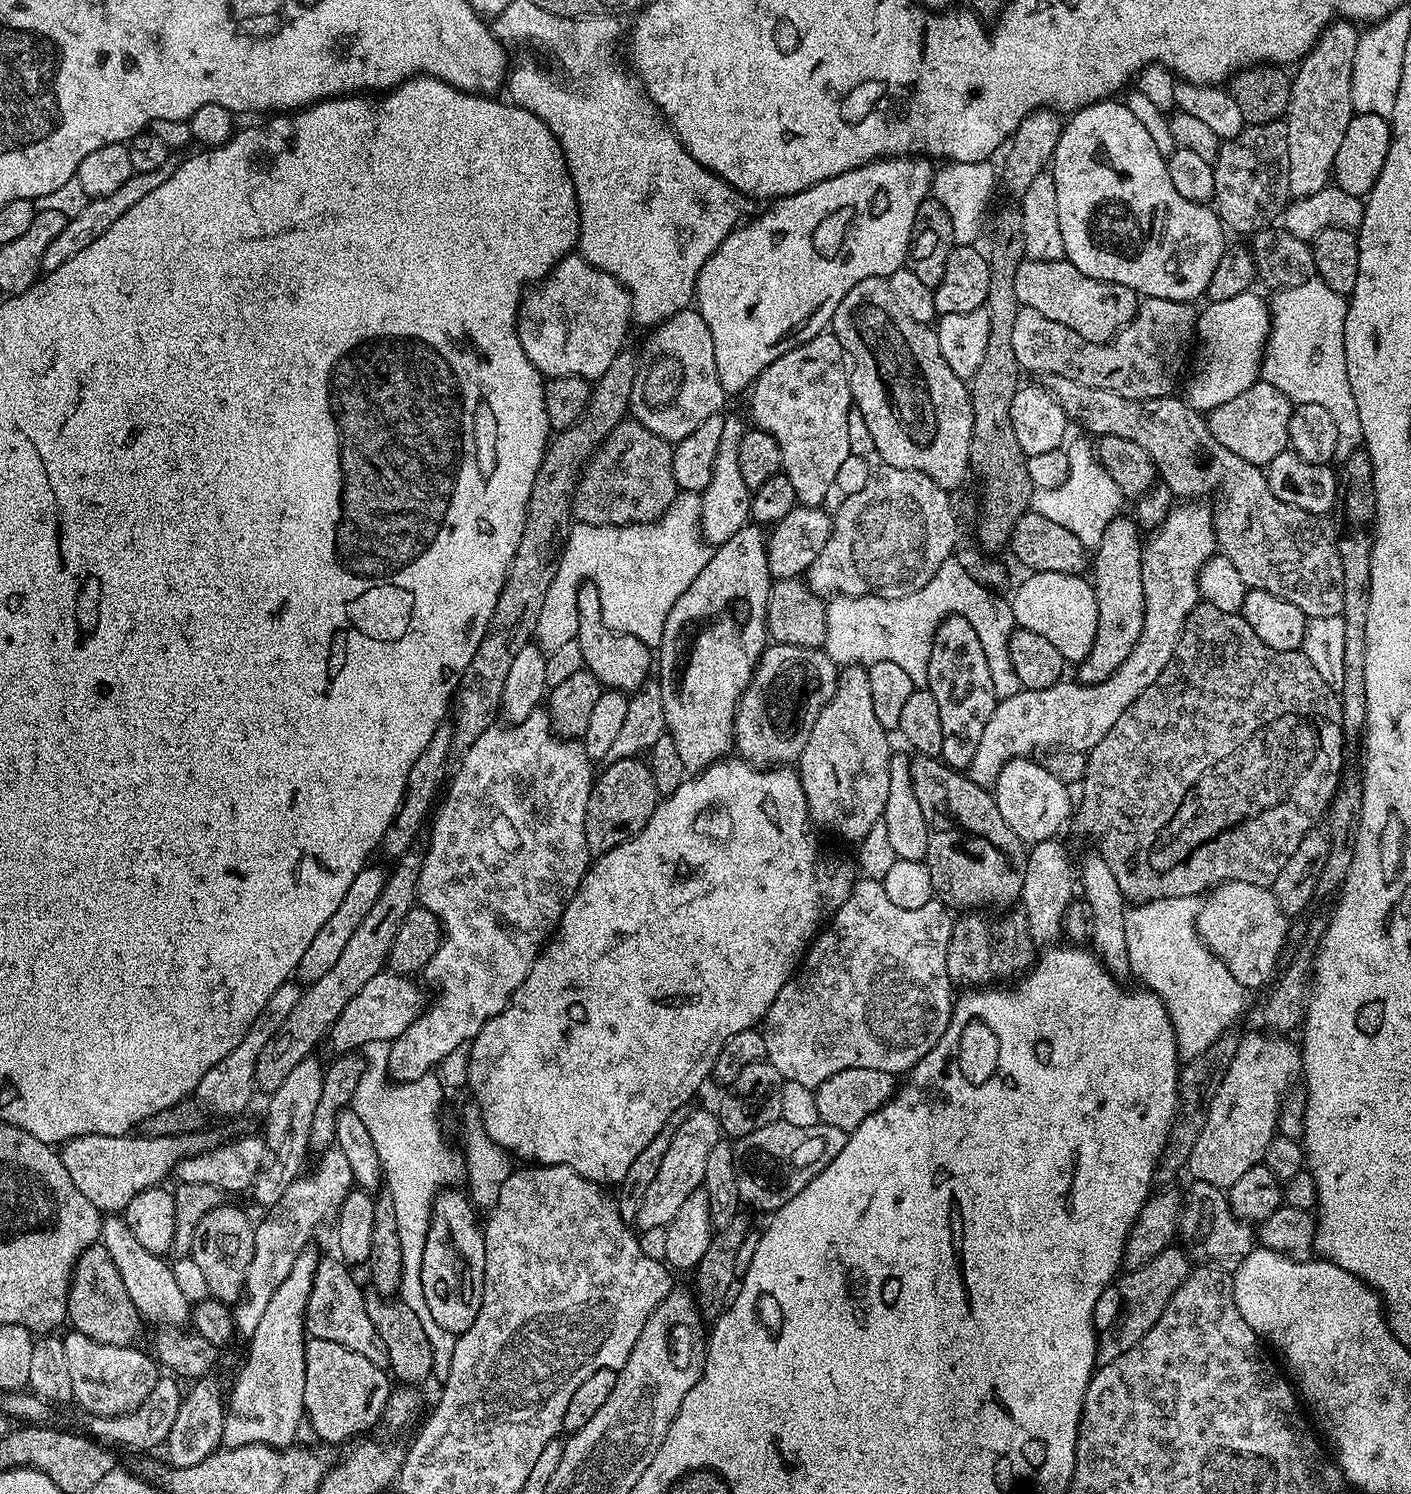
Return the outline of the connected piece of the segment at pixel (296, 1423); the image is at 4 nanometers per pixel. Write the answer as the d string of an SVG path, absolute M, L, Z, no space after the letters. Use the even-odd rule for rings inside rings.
M310 1250L298 1253L290 1274L273 1290L273 1297L259 1319L258 1328L247 1341L248 1357L232 1384L232 1397L228 1396L226 1400L222 1440L229 1448L237 1448L243 1444L271 1444L273 1448L282 1448L295 1441L292 1439L300 1428L300 1420L302 1424L306 1416L304 1310L314 1283L317 1259L317 1253Z

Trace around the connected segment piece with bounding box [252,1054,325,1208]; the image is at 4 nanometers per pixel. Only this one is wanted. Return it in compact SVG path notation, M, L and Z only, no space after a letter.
M309 1054L300 1060L290 1074L286 1074L286 1079L282 1081L282 1086L271 1093L268 1104L268 1112L272 1117L264 1124L262 1139L267 1152L267 1160L263 1168L256 1176L256 1183L252 1195L254 1194L261 1207L267 1208L273 1205L286 1186L301 1175L304 1164L304 1155L310 1152L310 1125L314 1120L314 1110L318 1108L318 1098L322 1096L322 1082L324 1081L325 1065L319 1064Z

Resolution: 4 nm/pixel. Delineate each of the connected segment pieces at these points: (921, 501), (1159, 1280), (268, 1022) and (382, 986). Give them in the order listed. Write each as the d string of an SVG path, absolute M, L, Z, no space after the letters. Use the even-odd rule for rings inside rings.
M887 466L877 467L863 490L839 501L840 509L832 516L830 538L826 538L822 554L814 558L806 573L808 587L821 594L881 596L887 600L902 598L922 590L922 586L926 586L926 582L934 578L942 562L953 555L956 516L952 513L948 496L949 493L939 488L926 474Z
M1169 1246L1162 1250L1162 1254L1146 1262L1146 1266L1133 1272L1125 1271L1119 1277L1118 1285L1120 1284L1120 1296L1124 1299L1124 1313L1112 1328L1112 1350L1110 1350L1112 1356L1126 1354L1126 1350L1130 1350L1155 1326L1158 1318L1162 1318L1170 1298L1174 1298L1178 1286L1182 1286L1182 1282L1188 1277L1189 1271L1188 1253L1183 1247Z
M285 982L265 1004L260 1017L252 1023L242 1042L238 1042L238 1046L234 1046L234 1050L230 1050L226 1058L222 1058L210 1070L206 1070L206 1074L198 1082L194 1096L209 1113L217 1112L220 1116L232 1116L235 1112L242 1111L251 1102L258 1054L268 1045L268 1041L275 1036L276 1031L284 1025L290 1010L294 1010L294 1006L300 1000L301 991L299 983Z
M389 970L374 974L374 978L370 978L370 982L350 998L340 1017L333 1022L330 1029L333 1053L348 1054L369 1040L391 1042L403 1034L426 1007L426 996L424 1000L424 992L414 980Z

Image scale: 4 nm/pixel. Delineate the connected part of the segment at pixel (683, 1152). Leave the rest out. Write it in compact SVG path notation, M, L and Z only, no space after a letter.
M713 1111L707 1116L696 1116L690 1112L685 1117L678 1130L675 1129L671 1144L663 1155L662 1165L658 1168L658 1174L654 1182L647 1187L644 1200L640 1202L635 1223L640 1224L641 1229L667 1226L674 1214L678 1214L678 1206L682 1206L682 1202L703 1185L707 1155L721 1136L719 1119Z

